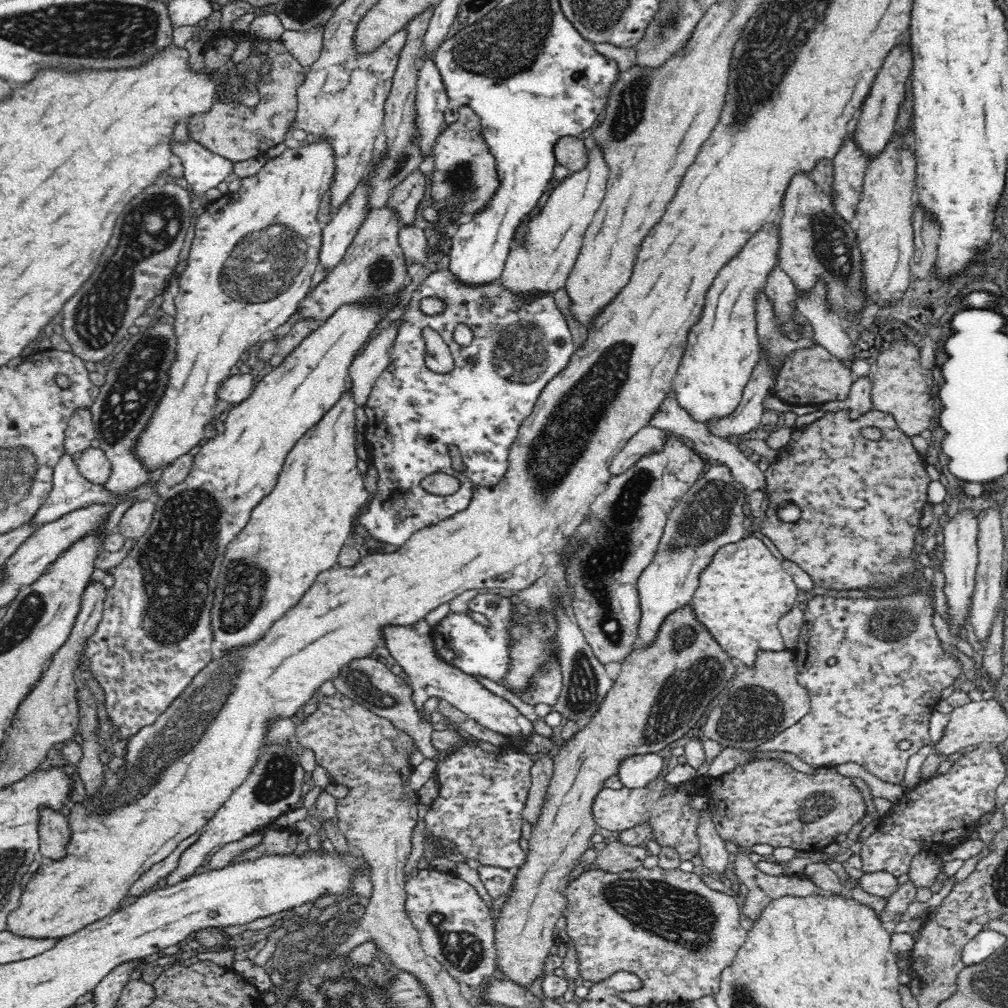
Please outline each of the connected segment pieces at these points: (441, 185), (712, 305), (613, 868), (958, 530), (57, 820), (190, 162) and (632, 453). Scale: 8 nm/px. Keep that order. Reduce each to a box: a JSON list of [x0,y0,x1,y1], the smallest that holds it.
[[431,106,498,226],[672,222,779,423],[591,840,648,872],[942,508,978,636],[38,807,70,860],[171,139,236,194],[608,425,669,476]]

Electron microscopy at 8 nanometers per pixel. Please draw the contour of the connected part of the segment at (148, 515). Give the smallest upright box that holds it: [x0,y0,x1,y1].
[119,500,155,540]

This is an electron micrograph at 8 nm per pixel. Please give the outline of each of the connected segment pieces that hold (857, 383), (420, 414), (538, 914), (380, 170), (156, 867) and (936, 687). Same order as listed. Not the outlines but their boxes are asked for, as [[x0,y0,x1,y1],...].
[[820,374,873,419],[359,269,576,546],[495,604,735,989],[369,4,434,209],[124,832,200,900],[759,585,963,784]]

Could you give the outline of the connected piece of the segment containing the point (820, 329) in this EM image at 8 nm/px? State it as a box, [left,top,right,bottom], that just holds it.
[797,282,854,360]

